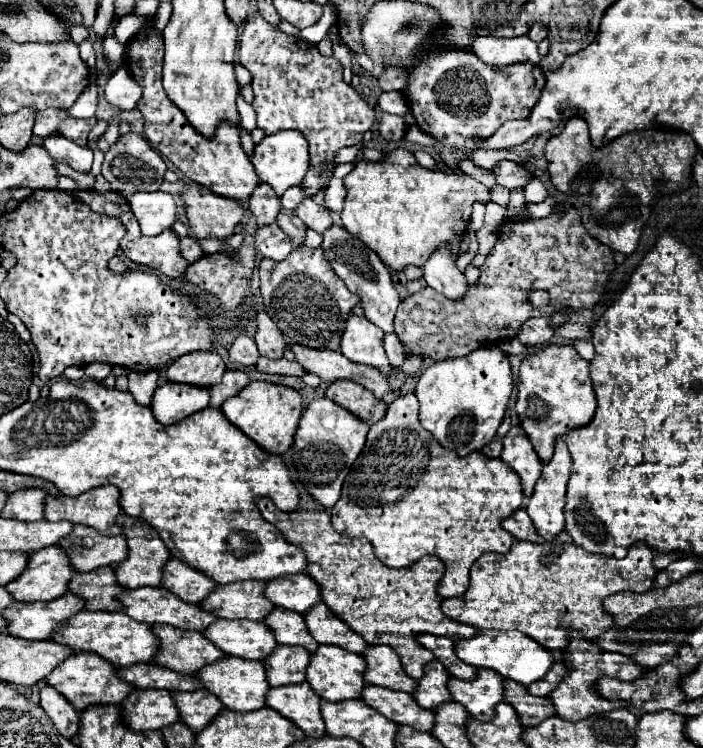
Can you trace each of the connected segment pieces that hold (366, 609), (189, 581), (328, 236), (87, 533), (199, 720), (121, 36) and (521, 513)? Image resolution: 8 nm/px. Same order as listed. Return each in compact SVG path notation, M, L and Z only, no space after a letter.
M257 498L261 516L275 524L283 538L301 548L307 556L305 572L319 582L321 600L327 608L343 620L355 634L359 634L367 644L391 646L407 676L419 680L423 676L423 666L435 660L433 652L423 648L415 636L421 632L447 634L453 640L469 638L477 634L477 628L467 624L457 624L441 612L441 598L437 596L437 584L445 574L445 564L437 556L423 556L415 564L393 570L379 562L373 546L365 538L345 538L333 530L329 514L325 510L279 510L269 498Z
M171 558L163 566L163 588L179 596L183 602L197 604L215 588L215 584L203 572Z
M333 224L323 232L323 244L321 244L327 262L331 262L333 272L347 284L347 288L361 298L361 306L365 310L365 318L371 320L375 326L379 326L383 332L393 332L393 318L399 306L399 294L395 290L395 284L391 280L391 272L385 264L381 264L379 256L371 252L361 240L351 236L343 226Z
M75 526L57 546L63 548L71 568L77 572L93 572L127 558L123 536L101 536L89 526Z
M205 688L195 692L171 692L171 698L179 708L181 722L193 732L201 732L223 710L223 704Z
M137 14L123 16L123 18L119 20L117 28L115 28L117 40L119 40L121 44L127 44L127 42L135 36L135 32L137 32L139 28L143 28L143 24L147 24L147 20L151 20L151 24L155 22L153 16L137 16Z
M519 508L515 514L507 516L501 526L517 540L529 540L529 542L545 542L539 532L535 530L535 526L531 524L531 518L527 516L527 510L525 508Z

